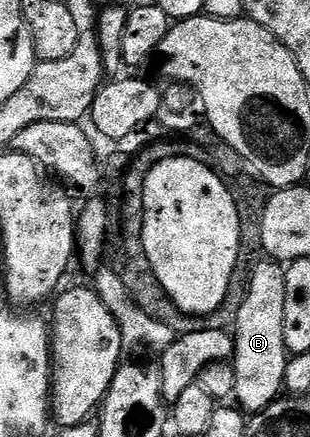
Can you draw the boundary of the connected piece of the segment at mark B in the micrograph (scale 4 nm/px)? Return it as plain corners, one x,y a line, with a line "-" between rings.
262,259
255,267
254,274
249,274
246,298
232,326
232,364
236,371
236,391
233,400
250,415
261,413
284,393
284,371
288,360
284,343
285,282
286,270
279,262

